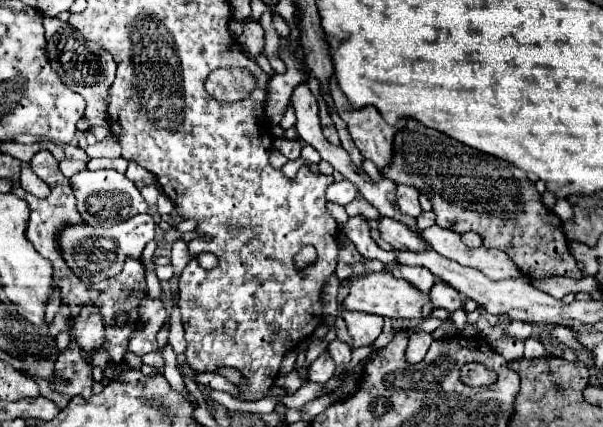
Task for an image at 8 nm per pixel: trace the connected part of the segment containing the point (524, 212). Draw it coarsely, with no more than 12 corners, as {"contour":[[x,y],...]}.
{"contour":[[407,118],[383,176],[525,276],[583,278],[513,164]]}

